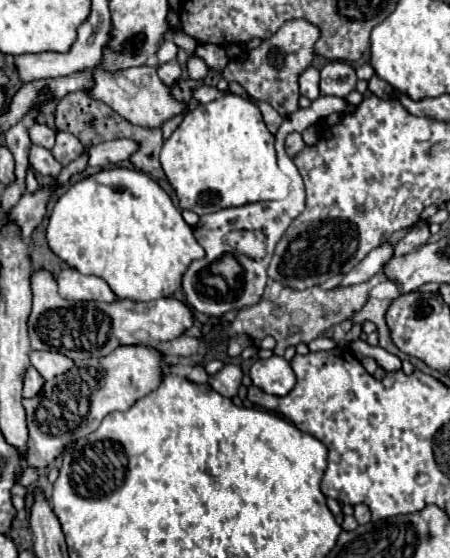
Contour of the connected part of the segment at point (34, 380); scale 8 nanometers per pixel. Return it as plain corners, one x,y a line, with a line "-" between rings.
29,367
25,373
25,385
23,385
23,397
35,397
41,387
43,387
45,379
39,375
39,371
35,367

